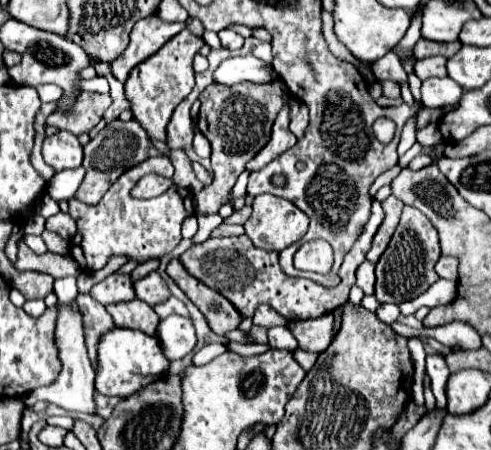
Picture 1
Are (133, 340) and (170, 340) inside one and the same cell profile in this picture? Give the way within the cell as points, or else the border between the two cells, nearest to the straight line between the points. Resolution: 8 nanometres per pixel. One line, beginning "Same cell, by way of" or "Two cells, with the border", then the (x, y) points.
Two cells, with the border (156, 336), (159, 340), (159, 343), (161, 344), (161, 349), (163, 350), (165, 357), (167, 357), (167, 359), (170, 362)

